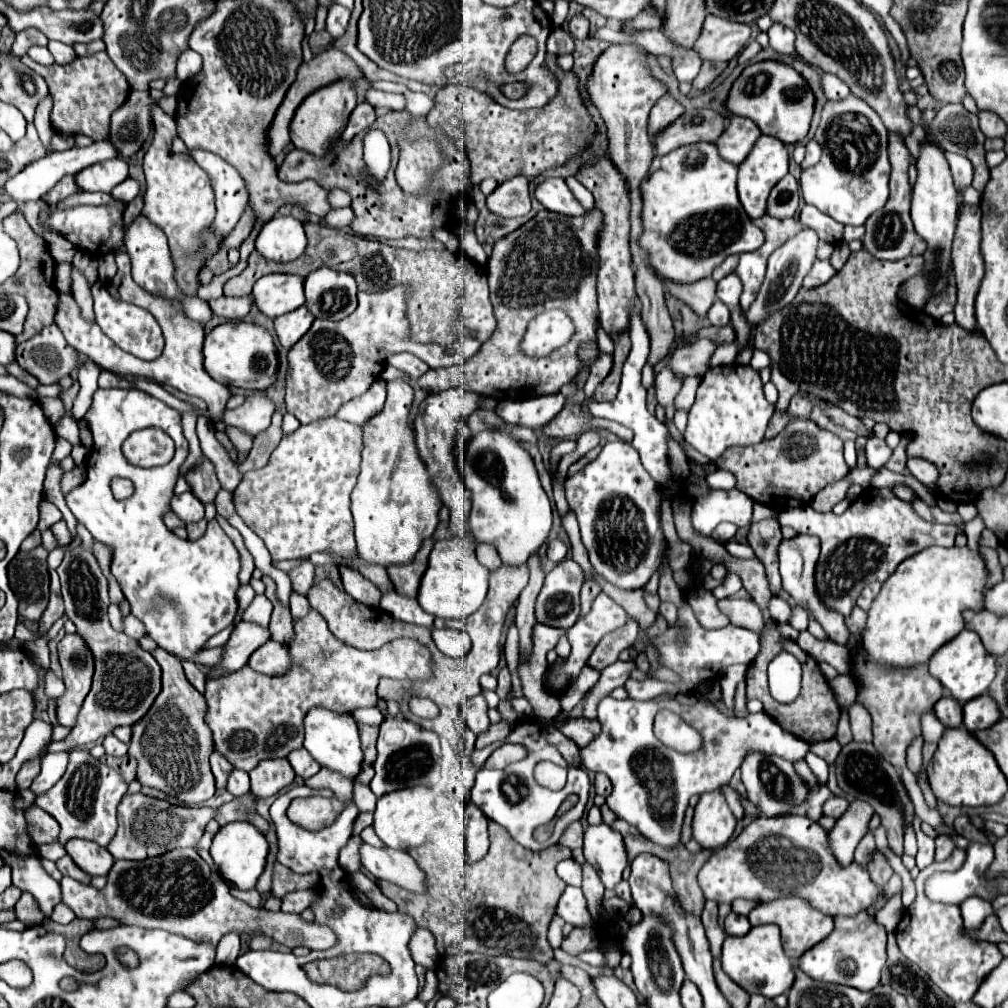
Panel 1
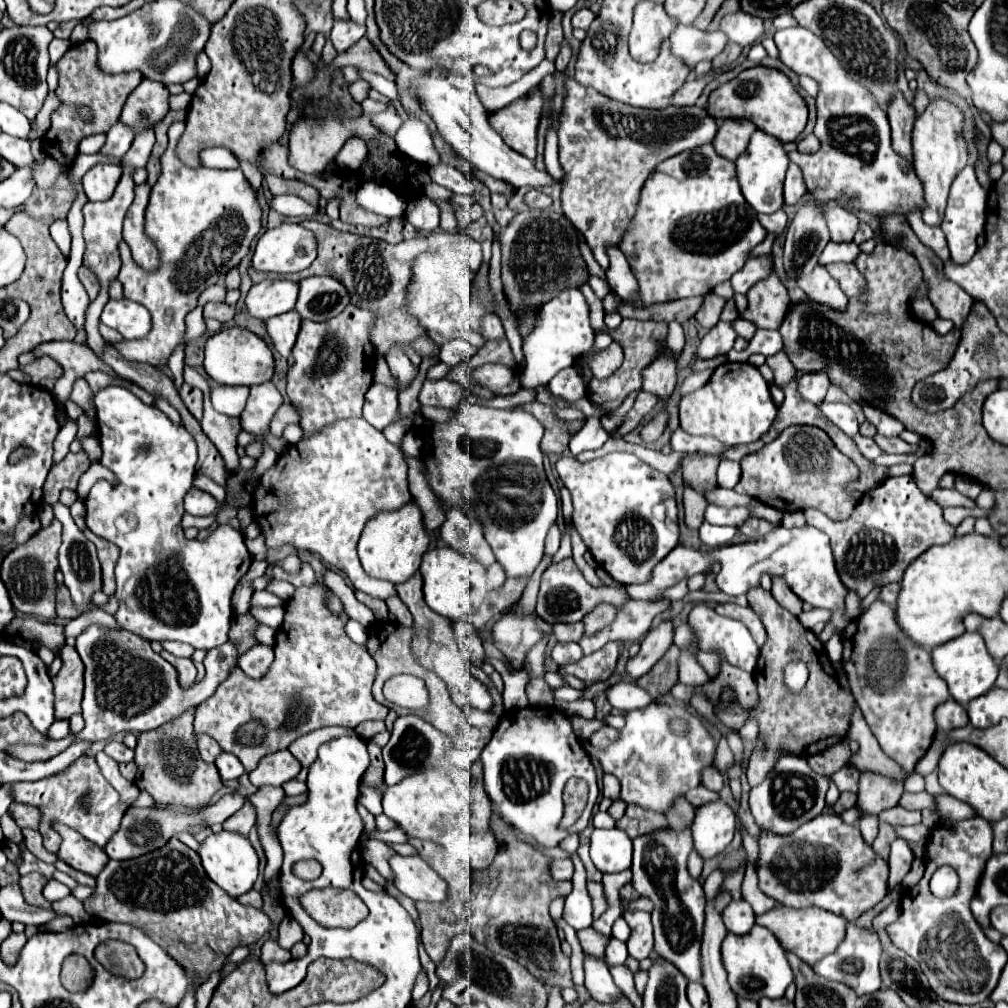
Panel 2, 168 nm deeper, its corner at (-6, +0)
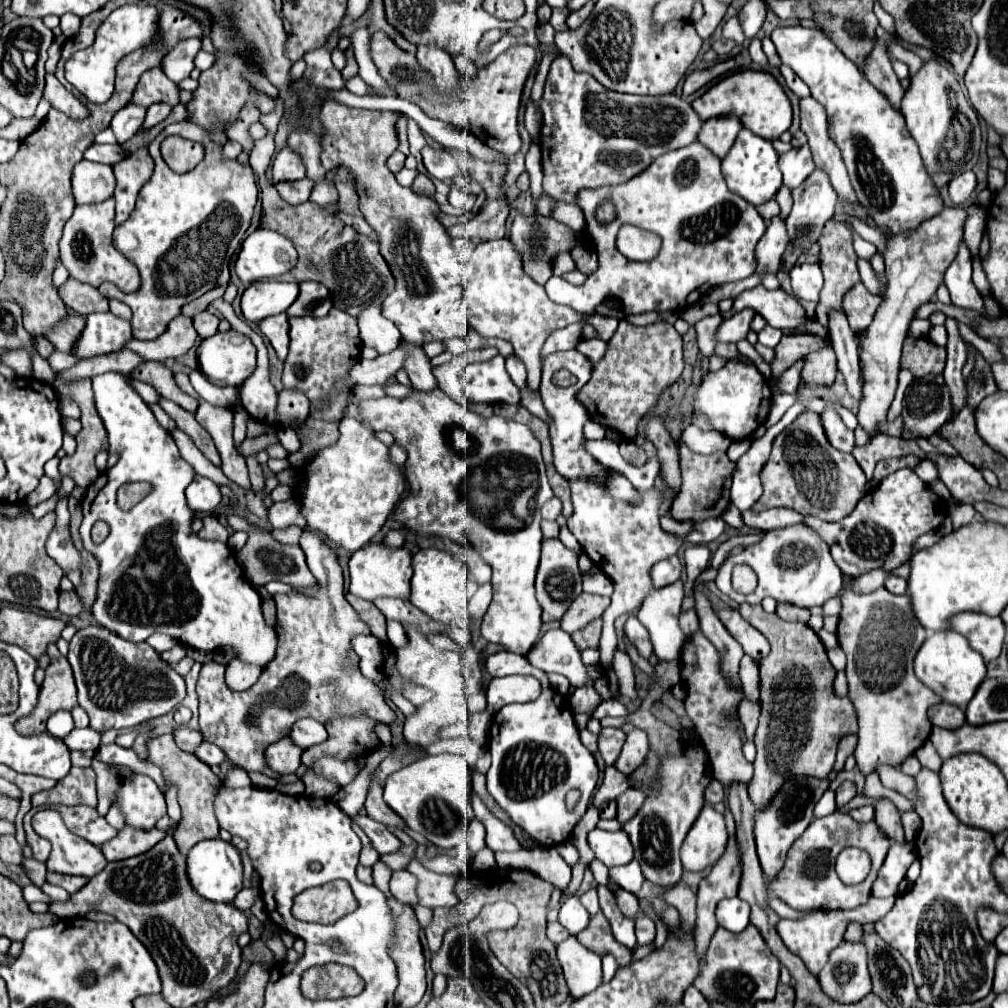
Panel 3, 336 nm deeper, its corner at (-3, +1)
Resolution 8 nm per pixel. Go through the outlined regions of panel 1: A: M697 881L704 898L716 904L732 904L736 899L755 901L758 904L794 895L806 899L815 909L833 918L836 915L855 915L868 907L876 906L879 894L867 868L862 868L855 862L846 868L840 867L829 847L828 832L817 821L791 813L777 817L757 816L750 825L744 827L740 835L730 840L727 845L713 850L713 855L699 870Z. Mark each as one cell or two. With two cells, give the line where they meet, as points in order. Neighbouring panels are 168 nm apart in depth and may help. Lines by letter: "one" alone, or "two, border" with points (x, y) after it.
A: one

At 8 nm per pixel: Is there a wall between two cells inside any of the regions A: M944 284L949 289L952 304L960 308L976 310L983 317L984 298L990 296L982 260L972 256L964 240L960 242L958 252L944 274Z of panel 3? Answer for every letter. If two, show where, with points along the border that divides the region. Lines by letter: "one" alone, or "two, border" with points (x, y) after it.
A: two, border (973, 256), (971, 259), (971, 278), (976, 290), (982, 297)

